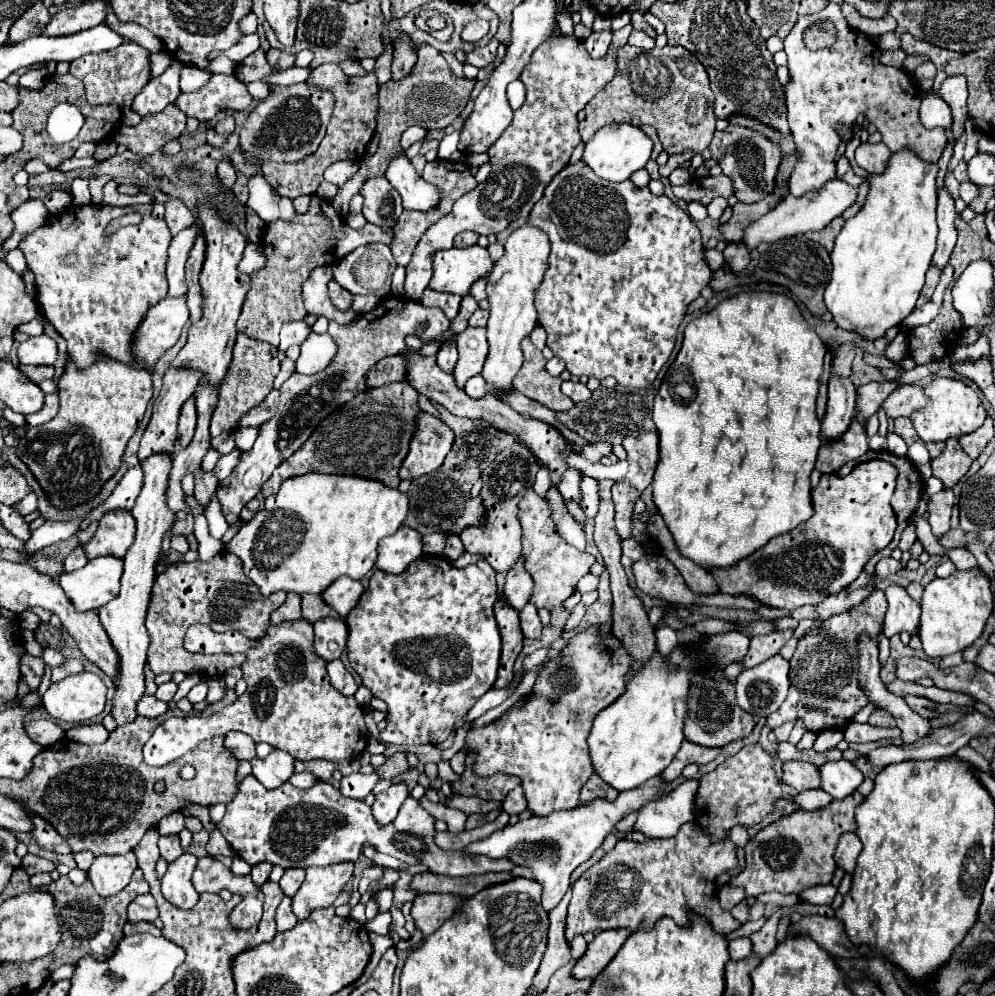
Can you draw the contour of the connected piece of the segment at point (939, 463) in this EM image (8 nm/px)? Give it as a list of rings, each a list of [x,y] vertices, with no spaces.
[[[951,439],[945,441],[945,449],[939,457],[931,459],[931,469],[933,469],[933,477],[941,479],[945,487],[953,487],[971,467],[971,459],[965,455],[965,451],[961,449],[959,441]]]

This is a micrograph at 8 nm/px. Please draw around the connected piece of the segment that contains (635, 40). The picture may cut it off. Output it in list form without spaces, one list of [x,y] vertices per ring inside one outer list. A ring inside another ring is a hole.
[[[633,31],[629,35],[629,45],[635,45],[635,47],[643,47],[643,49],[651,49],[655,47],[655,39],[645,35],[643,31]]]

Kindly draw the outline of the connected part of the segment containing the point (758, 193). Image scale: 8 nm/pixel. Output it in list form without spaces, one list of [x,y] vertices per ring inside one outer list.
[[[729,125],[725,131],[717,131],[713,135],[711,153],[713,153],[713,157],[719,159],[723,173],[727,177],[731,177],[733,187],[735,187],[735,197],[741,203],[757,203],[763,197],[767,197],[769,193],[773,193],[781,155],[779,155],[779,147],[773,145],[771,141],[767,141],[763,135],[759,135],[751,129],[745,129],[745,127]]]

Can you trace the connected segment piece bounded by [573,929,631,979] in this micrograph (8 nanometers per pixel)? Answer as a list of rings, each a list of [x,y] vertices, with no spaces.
[[[609,929],[601,931],[587,947],[587,953],[577,961],[573,967],[573,975],[577,979],[585,977],[597,977],[607,963],[615,957],[615,953],[621,949],[625,939],[631,935],[631,929]]]

